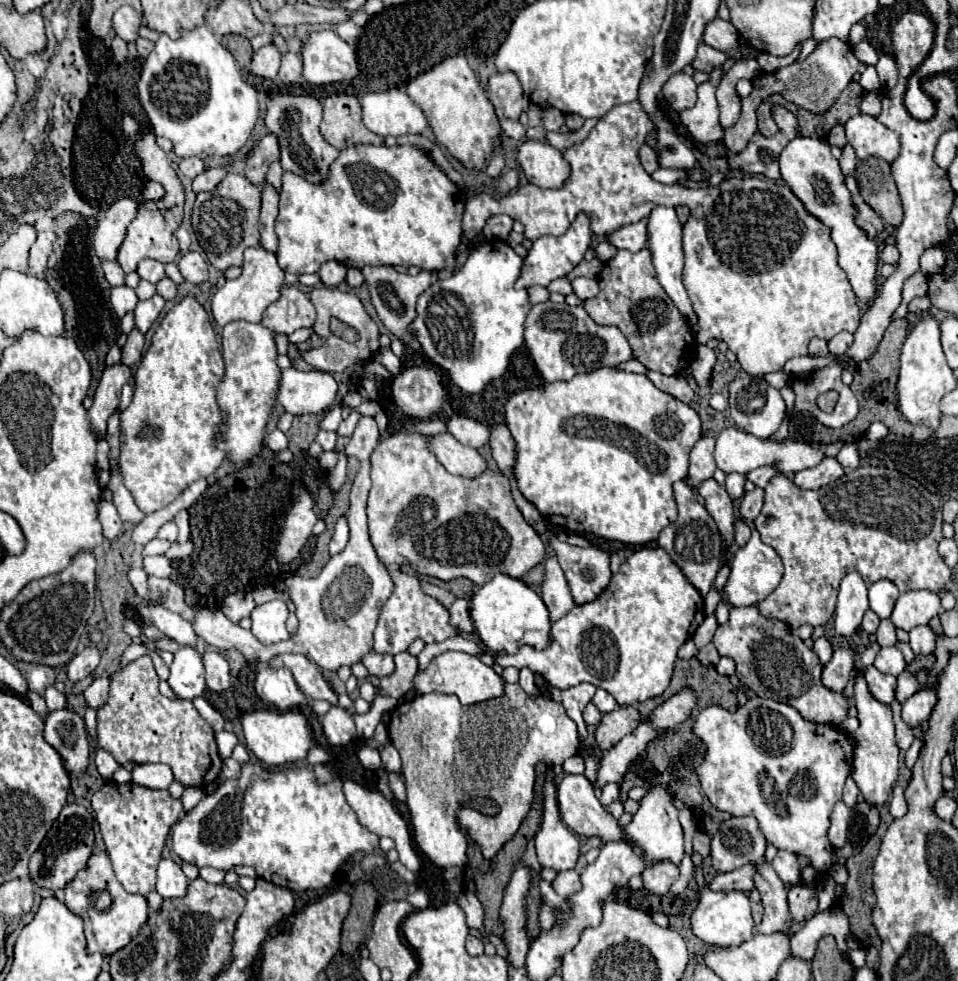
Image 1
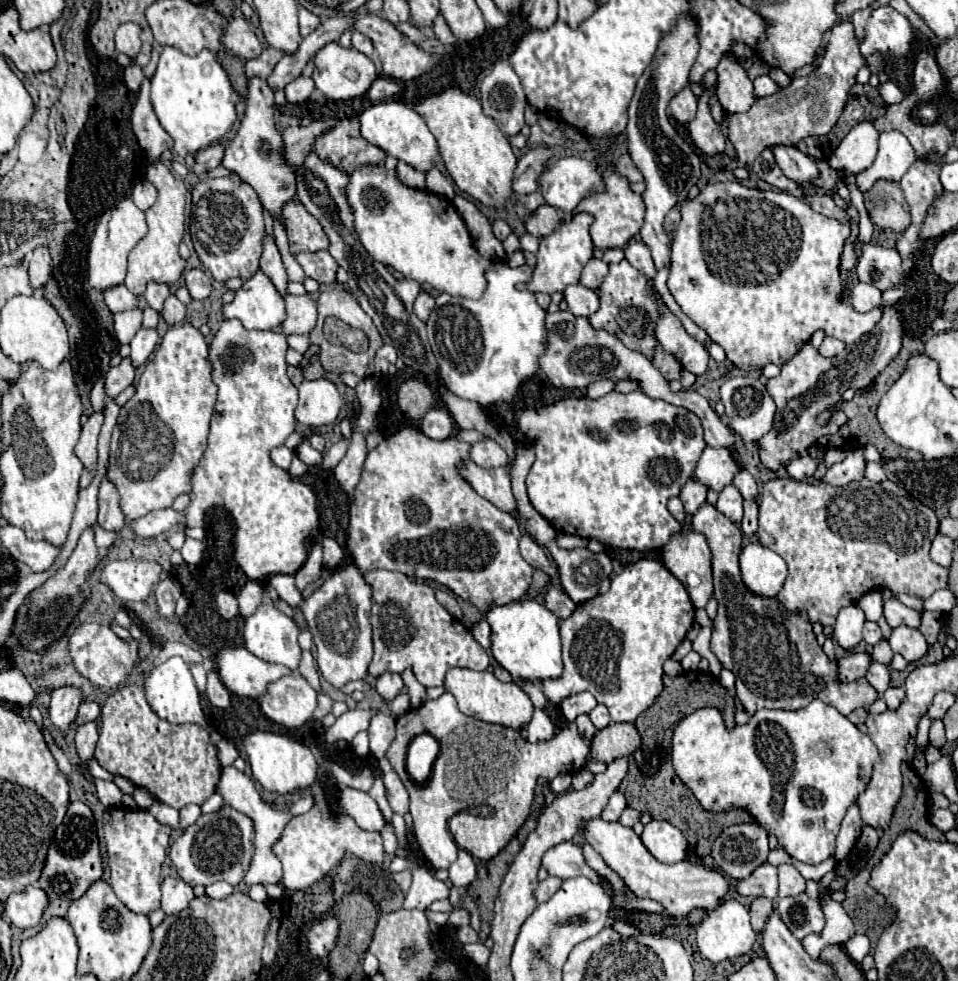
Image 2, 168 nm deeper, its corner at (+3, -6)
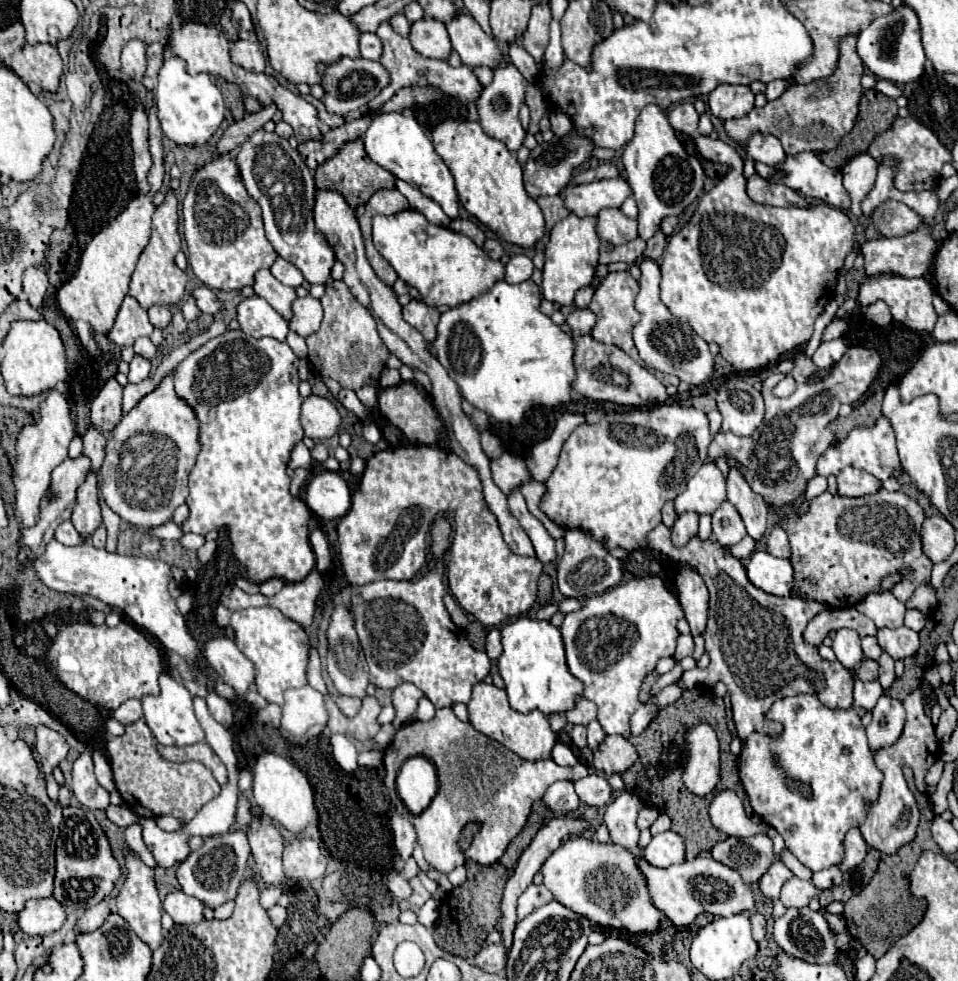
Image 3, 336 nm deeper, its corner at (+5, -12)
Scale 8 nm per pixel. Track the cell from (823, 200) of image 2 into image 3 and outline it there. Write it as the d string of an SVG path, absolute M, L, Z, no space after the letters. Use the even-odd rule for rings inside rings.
M758 174L748 178L748 196L758 204L768 206L808 206L808 200L802 194L786 188L784 184L772 184Z

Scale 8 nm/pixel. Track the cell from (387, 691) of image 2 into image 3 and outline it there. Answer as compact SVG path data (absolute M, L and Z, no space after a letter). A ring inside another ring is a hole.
M400 684L398 688L392 690L392 702L396 708L396 718L392 724L396 728L400 728L412 720L420 698L424 698L424 692L420 688L416 688L414 684Z

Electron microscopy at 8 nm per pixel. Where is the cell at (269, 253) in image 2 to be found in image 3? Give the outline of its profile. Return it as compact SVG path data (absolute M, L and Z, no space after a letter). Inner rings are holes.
M260 270L254 282L254 292L264 298L284 320L292 320L292 302L296 300L296 290L278 282L270 270Z

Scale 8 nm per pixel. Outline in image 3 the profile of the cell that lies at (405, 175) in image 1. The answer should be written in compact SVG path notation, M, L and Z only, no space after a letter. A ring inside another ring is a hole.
M404 210L392 216L374 216L372 236L376 250L390 262L398 278L414 286L428 306L460 306L504 278L504 264L490 260L468 236L430 224L420 212Z

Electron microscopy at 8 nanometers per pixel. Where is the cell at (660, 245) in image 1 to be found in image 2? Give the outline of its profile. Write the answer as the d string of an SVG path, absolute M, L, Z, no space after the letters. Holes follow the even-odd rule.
M690 12L676 20L676 26L668 34L664 34L652 62L640 76L634 98L628 108L628 126L626 126L628 152L646 180L646 190L644 190L646 218L644 218L644 226L640 228L640 238L652 252L656 270L662 270L670 264L670 244L668 244L670 236L662 228L664 216L668 214L670 208L674 208L680 200L688 196L688 190L700 178L698 154L688 144L684 144L680 134L668 122L668 114L666 114L670 98L688 86L688 76L700 50L698 30L700 30L698 18Z

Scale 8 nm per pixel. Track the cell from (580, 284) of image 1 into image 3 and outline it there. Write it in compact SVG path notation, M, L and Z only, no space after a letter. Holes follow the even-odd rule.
M574 308L574 312L566 318L566 324L570 326L574 336L582 336L582 334L590 334L594 324L596 324L596 316L590 310L578 310Z

